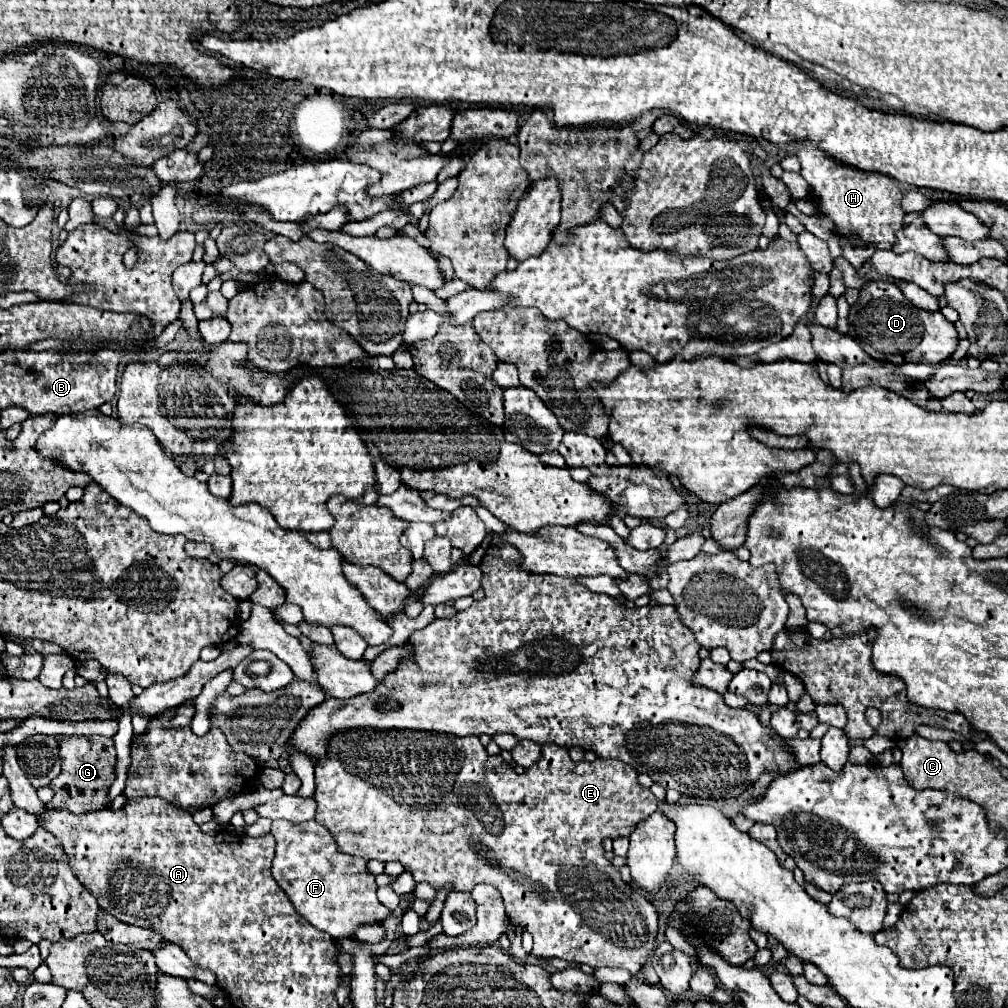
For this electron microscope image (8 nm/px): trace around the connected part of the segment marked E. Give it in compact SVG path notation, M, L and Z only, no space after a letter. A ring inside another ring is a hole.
M357 730L357 732L343 732L331 740L327 758L315 760L315 782L317 792L313 798L317 800L317 816L315 820L333 832L337 846L343 854L361 856L361 858L375 858L381 862L397 860L403 864L405 872L409 872L417 884L429 884L437 892L451 886L453 892L471 892L477 884L491 884L495 886L505 904L505 914L509 922L521 930L527 930L533 936L533 954L539 958L557 956L569 962L583 962L593 968L609 966L609 968L625 968L633 976L643 968L649 952L653 950L653 942L657 936L657 910L655 906L639 892L633 890L631 884L621 880L619 870L605 858L603 838L619 838L629 836L633 828L651 816L657 810L657 800L649 788L643 788L637 782L637 772L619 760L603 760L597 758L595 762L573 762L569 750L554 743L543 744L543 756L533 768L527 768L523 774L515 774L515 770L501 758L489 756L481 746L477 736L457 738L453 734L439 734L439 732L415 732L415 730Z

